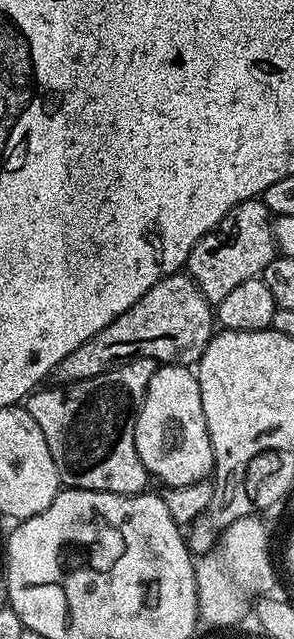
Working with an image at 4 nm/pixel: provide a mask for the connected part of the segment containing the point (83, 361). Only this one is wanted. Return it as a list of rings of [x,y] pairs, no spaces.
[[[189,273],[170,274],[152,284],[152,288],[148,288],[132,308],[116,316],[108,328],[68,352],[68,356],[56,364],[52,378],[58,384],[88,380],[133,358],[153,358],[158,364],[193,367],[204,356],[204,348],[208,348],[215,333],[216,314],[204,292],[200,292]]]

